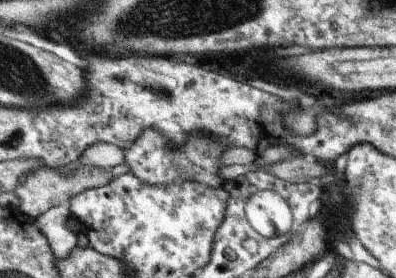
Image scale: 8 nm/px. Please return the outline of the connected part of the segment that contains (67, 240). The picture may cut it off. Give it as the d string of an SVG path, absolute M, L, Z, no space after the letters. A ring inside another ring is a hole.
M70 201L60 203L58 207L52 207L42 217L35 219L38 229L48 237L51 248L60 261L66 261L78 245L78 234L70 231L66 225L72 216L70 204Z

